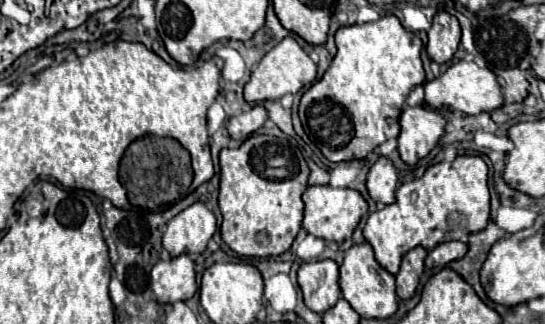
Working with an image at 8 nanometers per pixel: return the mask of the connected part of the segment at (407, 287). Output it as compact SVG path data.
M415 247L411 249L403 261L401 261L401 269L397 273L397 297L399 299L409 299L413 297L417 285L419 285L419 277L423 273L423 261L427 257L427 251L423 247Z

